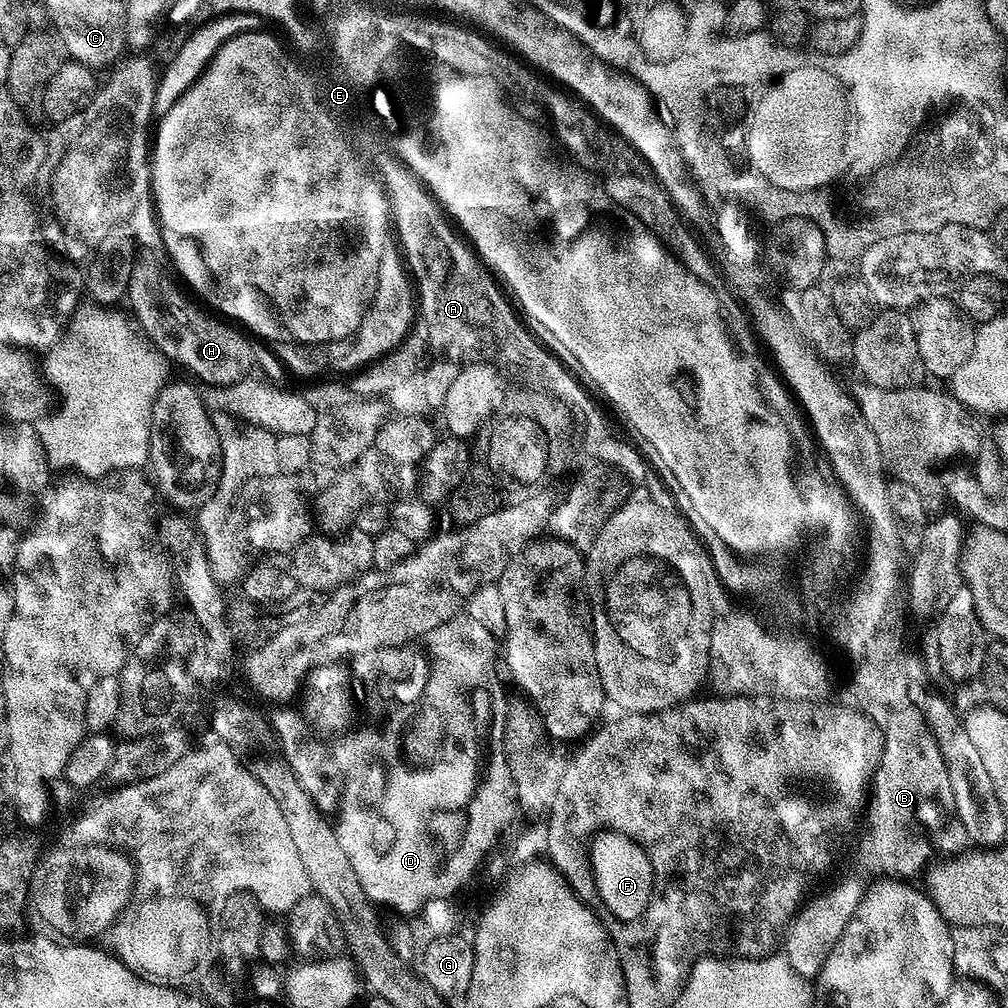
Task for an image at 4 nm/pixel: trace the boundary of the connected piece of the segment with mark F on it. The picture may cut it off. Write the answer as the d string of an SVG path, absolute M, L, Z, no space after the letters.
M601 830L590 841L592 877L600 895L600 904L609 917L625 922L639 921L652 900L652 863L647 858L624 860L626 841L620 832Z

